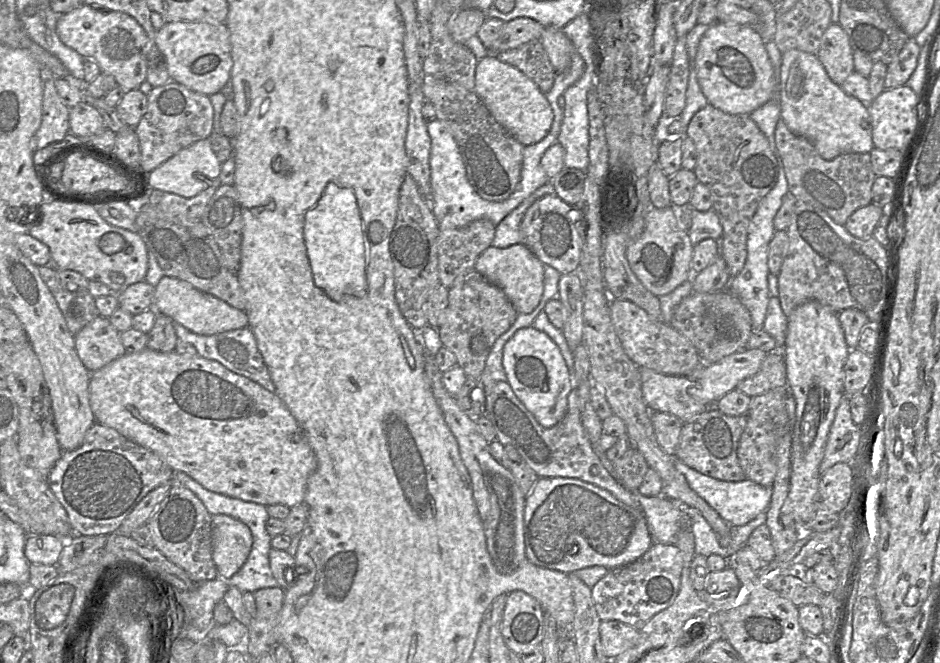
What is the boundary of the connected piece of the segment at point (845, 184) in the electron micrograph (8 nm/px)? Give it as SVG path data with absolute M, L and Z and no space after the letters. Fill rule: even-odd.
M781 118L775 129L775 143L783 161L789 192L797 200L826 212L840 225L844 225L857 209L872 203L872 186L877 176L870 153L847 153L825 160L809 140L789 130Z

